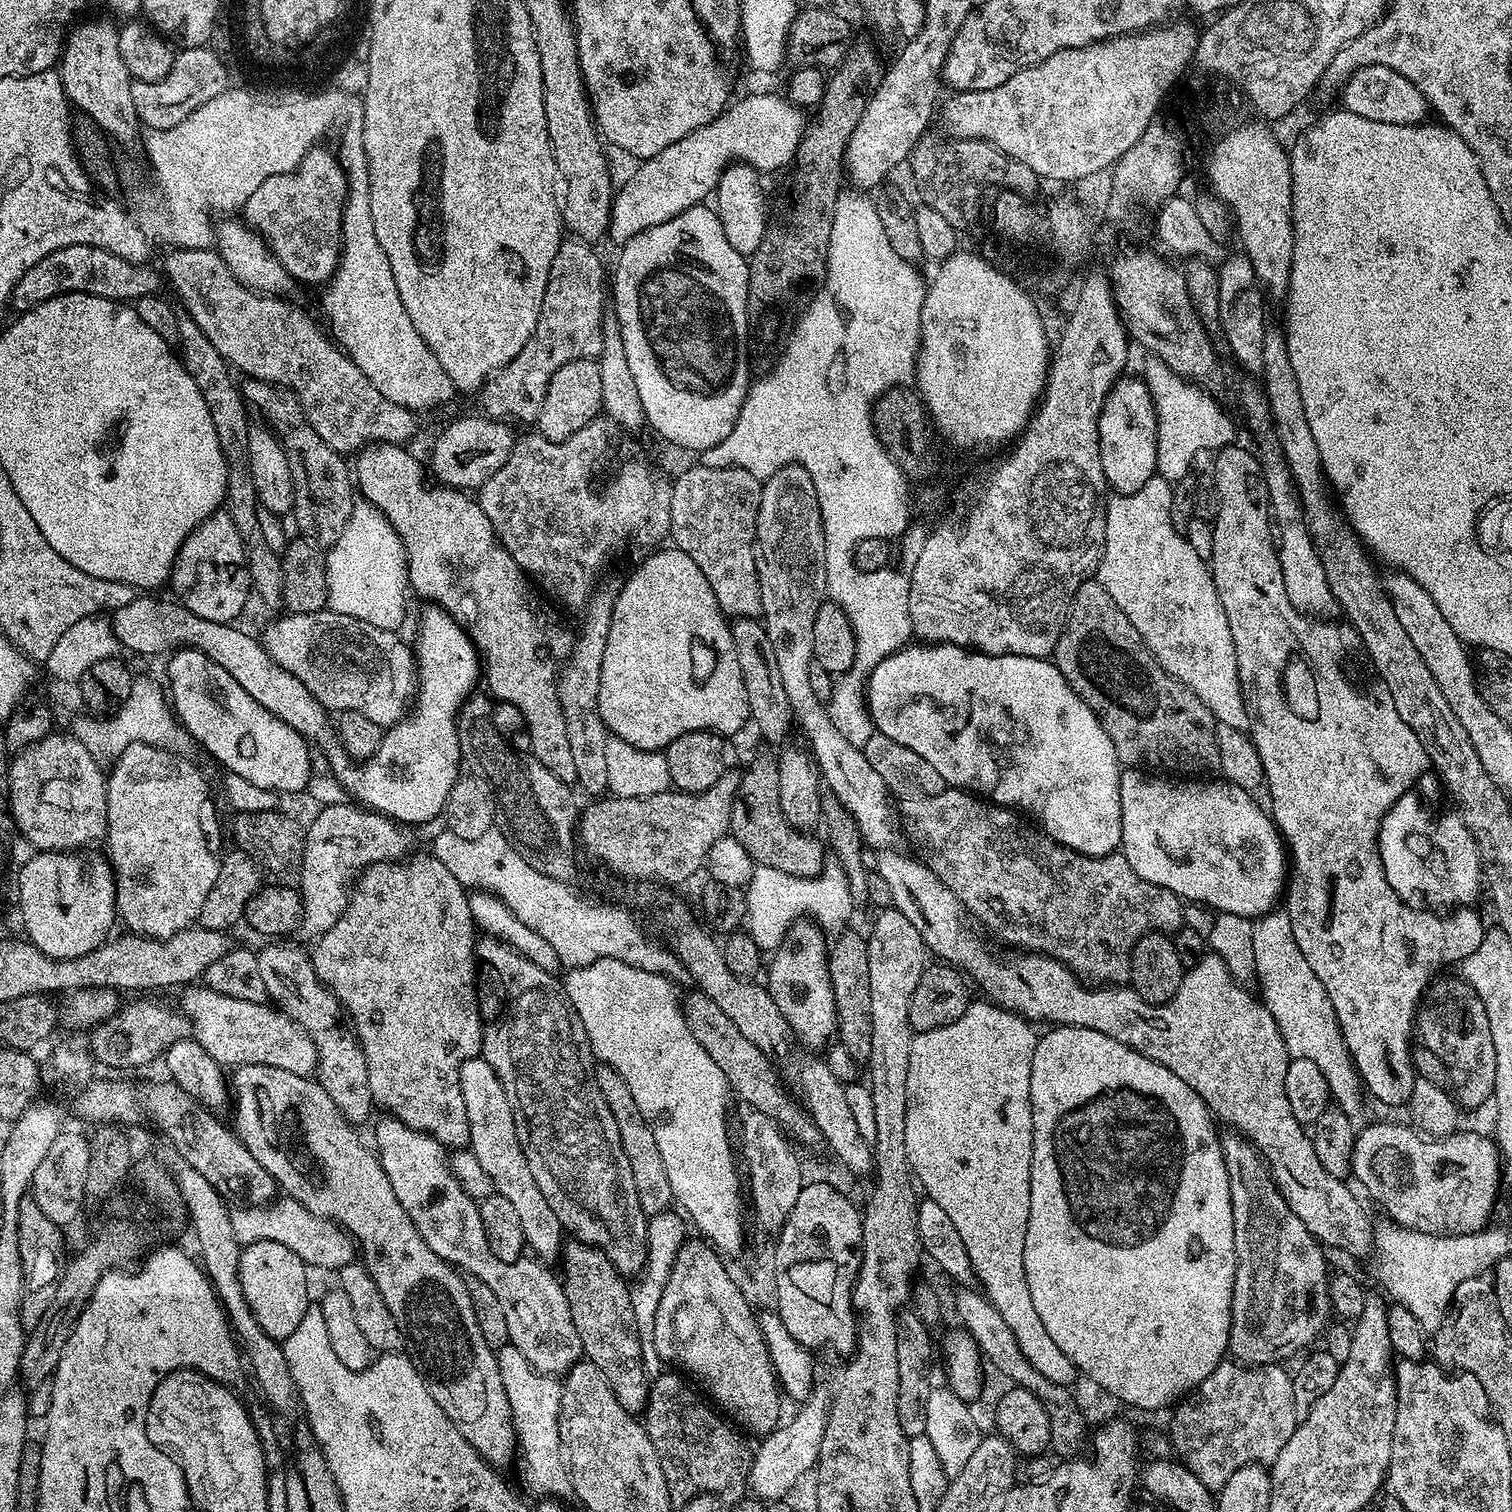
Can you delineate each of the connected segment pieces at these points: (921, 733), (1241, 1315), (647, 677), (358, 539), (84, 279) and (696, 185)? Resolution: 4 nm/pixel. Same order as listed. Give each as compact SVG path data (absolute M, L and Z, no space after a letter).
M909 642L901 651L890 654L888 659L882 662L877 662L868 676L866 699L875 731L886 734L886 738L894 738L894 742L902 742L902 746L926 758L926 762L930 762L930 766L934 766L934 770L942 774L945 785L956 790L971 792L991 803L1027 814L1052 839L1058 841L1059 844L1064 844L1067 848L1072 848L1075 852L1081 852L1087 856L1109 856L1110 853L1120 848L1122 838L1120 773L1122 765L1116 756L1114 742L1110 742L1100 722L1100 717L1090 710L1090 706L1081 698L1080 693L1068 685L1066 678L1057 670L1051 659L1038 656L997 656L993 658L989 652L961 650L956 644Z
M1225 1131L1220 1138L1226 1172L1230 1178L1230 1200L1234 1210L1234 1252L1236 1273L1232 1295L1232 1325L1228 1352L1243 1365L1265 1365L1287 1362L1295 1352L1303 1353L1321 1339L1324 1329L1333 1319L1334 1311L1329 1292L1330 1271L1324 1261L1325 1249L1306 1230L1302 1218L1294 1214L1272 1178L1260 1151L1242 1132Z
M669 546L669 548L664 548L664 549L663 549L663 548L664 548L664 547L661 547L661 548L660 548L660 549L659 549L659 550L656 550L656 551L660 551L660 550L661 550L661 552L656 552L656 553L654 553L654 554L653 554L653 556L652 556L652 557L650 557L650 558L649 558L649 560L648 560L648 561L646 561L646 562L645 562L645 564L644 564L644 565L642 565L642 566L641 566L641 568L640 568L640 569L638 569L638 570L637 570L637 572L636 572L636 573L634 573L634 574L633 574L633 576L632 576L632 577L630 577L630 578L629 578L629 580L628 580L628 581L626 581L626 582L625 582L625 584L624 584L624 588L623 588L623 584L622 584L622 587L621 587L621 588L620 588L620 589L619 589L619 591L617 591L617 593L616 593L616 605L615 605L615 606L614 606L614 608L613 608L613 618L612 618L612 621L611 621L611 622L610 622L610 630L609 630L609 637L608 637L608 638L606 638L606 648L605 648L605 656L604 656L604 657L603 657L603 658L602 658L602 670L601 670L601 688L600 688L600 700L599 700L599 708L600 708L600 717L601 717L601 719L603 719L603 720L604 720L604 724L605 724L605 726L606 726L606 727L607 727L607 728L608 728L608 731L609 731L609 733L611 733L611 735L614 735L614 736L617 736L617 737L618 737L618 738L622 738L622 739L623 739L623 740L625 740L625 741L626 741L626 742L630 742L630 746L638 746L638 747L639 747L639 748L641 748L641 749L642 749L642 750L650 750L650 751L651 751L651 752L658 752L658 751L661 751L661 750L663 750L663 749L665 749L665 748L667 748L667 747L668 747L668 744L669 744L669 743L670 743L670 742L674 742L674 738L682 738L682 734L690 734L690 733L691 733L691 732L693 732L693 731L694 731L694 730L702 730L702 729L703 729L703 728L705 728L705 730L706 730L706 731L707 731L707 732L718 732L718 733L720 733L720 735L721 735L721 736L726 736L726 737L729 737L729 738L732 738L732 737L735 737L735 735L734 735L734 734L735 734L735 732L736 732L736 731L738 731L738 730L739 730L739 728L740 728L740 727L742 727L742 726L743 726L743 724L744 724L744 723L746 723L746 722L747 722L747 723L749 723L749 720L750 720L750 713L749 713L749 710L748 710L748 695L747 695L747 694L746 694L746 682L745 682L745 681L744 681L744 675L743 675L743 674L742 674L742 670L741 670L741 669L740 669L740 668L738 668L738 654L737 654L737 653L736 653L736 645L735 645L735 644L733 644L733 643L732 643L732 629L731 629L731 627L730 627L730 620L729 620L729 617L727 617L727 616L725 616L725 614L724 614L724 611L723 611L723 610L721 610L721 609L720 609L720 607L718 607L718 605L717 605L717 604L715 604L715 603L714 603L714 601L713 601L713 598L712 598L712 591L711 591L711 590L710 590L710 582L706 582L706 576L705 576L705 575L703 575L703 574L702 574L702 570L698 570L698 562L694 562L694 558L690 558L690 554L686 554L686 553L685 553L685 552L683 552L683 551L682 551L682 550L681 550L681 548L678 548L678 547L675 547L675 546Z
M363 498L352 505L352 513L346 522L346 530L342 530L342 538L327 549L328 562L328 602L327 607L334 612L350 614L362 622L370 622L370 626L378 626L387 632L396 632L404 620L404 611L408 608L410 585L408 583L408 555L400 535L385 516Z
M75 244L62 250L54 250L54 254L46 254L42 262L30 266L26 274L17 277L12 291L11 307L17 313L34 310L34 306L42 306L55 296L65 296L68 292L85 292L98 298L106 298L117 302L132 302L137 297L147 296L153 291L156 276L152 272L140 272L137 265L126 262L126 258L118 258L118 254L110 254L110 250Z
M756 92L753 96L744 96L740 101L733 103L731 106L724 109L718 118L714 118L706 126L702 126L698 130L694 130L690 134L686 134L686 138L679 139L678 142L670 142L670 146L666 146L666 150L658 150L658 154L654 154L649 160L640 160L637 163L637 168L633 170L628 176L628 181L624 185L617 187L615 189L614 195L612 197L612 217L608 222L608 231L606 233L607 239L613 240L616 246L622 246L630 238L634 238L638 234L642 234L642 230L650 230L650 226L658 226L662 222L670 222L670 218L674 218L678 214L682 214L686 210L703 205L704 200L715 193L716 188L719 186L719 179L722 178L722 174L727 170L728 166L733 163L733 161L748 164L750 167L755 168L760 174L766 174L766 172L776 172L779 168L784 168L793 163L796 158L796 151L800 145L800 137L804 135L806 131L806 120L804 124L804 114L806 114L805 109L799 104L793 104L791 100L788 99L787 95L780 94L780 96L775 96L772 92Z

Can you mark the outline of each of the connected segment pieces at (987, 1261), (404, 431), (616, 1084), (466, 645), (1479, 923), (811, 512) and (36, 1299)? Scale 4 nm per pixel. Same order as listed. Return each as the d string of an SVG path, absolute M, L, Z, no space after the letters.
M987 998L973 999L967 1010L954 1022L950 1022L941 1028L917 1032L913 1035L910 1046L910 1070L906 1074L906 1154L908 1155L908 1167L912 1169L912 1175L918 1181L919 1187L926 1188L927 1199L938 1202L942 1210L954 1222L954 1230L962 1238L962 1246L966 1248L966 1254L970 1254L970 1262L974 1269L977 1281L981 1280L979 1287L983 1295L988 1297L989 1302L1006 1318L1006 1326L1014 1330L1014 1338L1018 1338L1018 1346L1022 1354L1046 1378L1050 1378L1056 1384L1071 1385L1071 1380L1078 1376L1078 1369L1072 1365L1070 1358L1058 1350L1054 1338L1046 1334L1046 1326L1042 1326L1042 1318L1038 1318L1038 1310L1034 1310L1034 1302L1030 1302L1030 1286L1026 1286L1026 1270L1024 1269L1024 1243L1026 1242L1026 1226L1030 1218L1030 1166L1032 1165L1032 1103L1030 1102L1030 1070L1034 1062L1034 1050L1038 1039L1033 1025L1017 1012L1009 1012L1006 1008L1000 1008Z
M180 248L175 251L165 258L164 272L168 275L173 290L184 303L183 311L191 320L198 322L198 328L206 334L206 338L210 338L214 350L218 350L218 354L222 354L222 358L233 369L241 368L245 377L289 388L300 399L308 424L314 426L318 438L322 438L326 446L341 454L356 454L369 444L403 445L408 442L404 440L415 434L417 413L413 409L390 402L390 398L380 393L378 386L374 386L374 382L370 382L370 378L362 374L360 367L352 361L343 347L330 338L325 329L324 333L302 309L287 304L279 295L261 294L238 282L230 266L226 266L220 253L215 250Z
M600 1062L595 1065L594 1071L598 1090L602 1090L602 1098L606 1098L606 1106L610 1106L614 1122L618 1122L618 1138L622 1138L622 1150L626 1150L626 1158L630 1158L630 1170L634 1170L634 1186L638 1190L642 1210L649 1214L669 1211L674 1197L666 1178L666 1166L662 1166L662 1153L658 1150L658 1142L654 1142L654 1130L650 1130L646 1118L642 1118L642 1110L638 1110L634 1094L630 1094L630 1086L622 1082L622 1074L618 1074L618 1070Z
M142 594L133 597L126 606L115 609L111 615L114 634L125 649L127 647L132 652L148 656L164 651L167 653L169 650L181 647L197 649L218 663L218 666L222 666L260 706L266 707L266 710L270 710L276 717L282 718L288 726L298 730L306 740L320 745L328 756L329 771L359 805L377 811L404 826L424 824L443 813L448 794L462 770L456 717L460 713L461 705L475 691L474 686L482 674L482 661L476 645L469 638L464 626L457 623L439 605L429 605L422 614L420 638L418 644L414 646L418 665L418 689L410 713L385 731L374 755L369 756L361 764L355 761L336 739L335 729L333 725L331 728L328 722L329 713L324 705L317 702L298 678L272 661L259 639L242 633L233 623L212 622L186 610L184 605L177 601L166 602L150 596L153 595Z
M1229 446L1227 448L1221 448L1215 453L1216 456L1216 469L1214 469L1214 475L1216 478L1216 495L1219 499L1220 505L1216 511L1216 519L1211 521L1212 532L1213 532L1213 554L1210 559L1210 567L1212 570L1212 581L1214 586L1218 590L1218 598L1222 602L1222 610L1226 610L1226 622L1230 622L1230 634L1234 638L1234 650L1236 651L1236 657L1238 658L1238 678L1240 679L1240 689L1244 695L1244 699L1248 706L1248 718L1250 721L1250 735L1254 746L1258 750L1258 754L1262 758L1262 766L1264 767L1264 778L1266 781L1266 789L1268 788L1268 796L1272 799L1272 808L1270 807L1270 815L1276 824L1276 829L1280 831L1281 836L1284 838L1284 843L1286 845L1287 851L1290 853L1290 879L1286 884L1286 904L1288 900L1288 905L1286 905L1286 911L1288 917L1290 918L1290 926L1294 930L1294 940L1298 942L1298 950L1302 950L1302 958L1306 958L1306 962L1310 962L1310 970L1314 970L1314 974L1318 974L1318 982L1322 982L1322 986L1326 990L1326 994L1330 998L1330 1002L1334 1006L1334 1014L1336 1015L1336 1021L1340 1023L1340 1029L1344 1035L1344 1041L1348 1047L1348 1052L1352 1055L1352 1063L1356 1066L1356 1071L1360 1074L1360 1079L1367 1091L1372 1092L1381 1100L1384 1104L1400 1104L1400 1106L1407 1105L1408 1099L1412 1096L1412 1091L1414 1090L1414 1082L1417 1077L1417 1073L1412 1065L1412 1054L1413 1054L1413 1044L1412 1036L1414 1040L1414 1025L1416 1023L1416 1013L1424 999L1424 993L1428 991L1428 985L1432 983L1433 980L1437 979L1438 974L1443 970L1447 964L1452 964L1452 966L1459 965L1460 961L1464 960L1470 954L1474 954L1474 950L1478 950L1478 946L1482 946L1482 938L1484 937L1486 931L1486 923L1475 911L1477 910L1472 906L1460 906L1455 909L1456 912L1453 916L1440 916L1444 914L1437 914L1432 910L1421 910L1419 907L1405 904L1401 900L1400 895L1392 889L1390 882L1386 878L1384 873L1384 867L1380 861L1380 824L1384 821L1385 814L1394 807L1397 807L1400 795L1408 788L1408 744L1413 744L1414 746L1421 743L1418 738L1418 734L1414 734L1414 730L1410 730L1410 726L1406 726L1406 722L1402 722L1402 718L1398 714L1398 710L1394 706L1394 702L1390 698L1385 698L1383 695L1380 696L1371 696L1368 692L1359 692L1354 685L1348 681L1348 676L1344 673L1344 668L1340 663L1344 660L1344 655L1348 652L1348 647L1351 646L1353 637L1350 635L1349 629L1345 627L1343 623L1332 624L1336 622L1329 622L1324 618L1316 618L1304 615L1303 612L1300 612L1294 606L1294 602L1290 602L1290 598L1286 596L1286 582L1282 582L1282 566L1280 565L1280 553L1278 551L1277 541L1274 539L1274 528L1270 523L1270 501L1268 498L1268 487L1264 481L1263 475L1261 475L1262 469L1260 467L1259 459L1255 455L1252 456L1247 452L1246 449L1240 448L1241 446Z
M800 464L782 466L782 470L763 481L756 519L756 546L762 623L766 634L770 634L774 658L778 658L778 675L786 689L795 723L808 738L806 742L820 768L823 783L854 818L861 841L872 850L893 847L900 832L902 836L902 824L892 817L890 789L874 766L866 762L864 749L846 742L834 722L830 722L827 703L820 700L810 686L810 670L814 666L814 618L818 618L818 610L828 596L826 534L814 478L810 478Z
M25 1198L18 1210L18 1254L22 1258L22 1274L24 1275L24 1297L22 1298L22 1326L31 1330L38 1326L42 1314L46 1314L46 1306L50 1306L50 1298L54 1298L56 1283L60 1281L60 1273L66 1267L64 1256L64 1236L61 1225L50 1222L42 1210L38 1210L36 1201Z

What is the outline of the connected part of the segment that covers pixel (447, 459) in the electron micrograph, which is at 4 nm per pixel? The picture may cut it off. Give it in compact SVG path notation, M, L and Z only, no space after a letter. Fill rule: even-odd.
M479 414L480 416L460 416L457 420L452 420L440 432L440 437L432 444L432 468L430 464L430 472L437 476L441 485L449 488L458 488L461 490L478 490L487 480L494 474L498 474L498 470L502 470L502 466L506 462L506 458L510 458L512 447L518 439L517 433L512 433L513 425L502 420L493 420L487 414Z

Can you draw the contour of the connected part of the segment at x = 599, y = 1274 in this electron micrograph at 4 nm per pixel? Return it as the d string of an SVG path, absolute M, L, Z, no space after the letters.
M568 1238L562 1249L562 1283L566 1302L570 1306L570 1318L578 1338L582 1338L584 1356L610 1382L614 1398L627 1412L643 1413L648 1405L650 1387L649 1373L644 1370L642 1342L638 1318L632 1305L632 1289L629 1281L620 1275L620 1271L606 1258L600 1248L585 1244L579 1238Z

